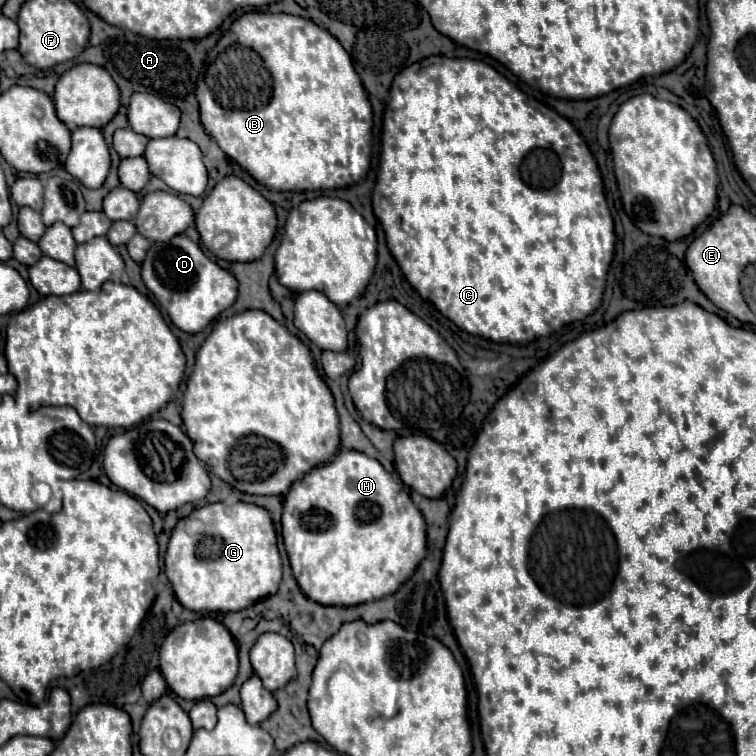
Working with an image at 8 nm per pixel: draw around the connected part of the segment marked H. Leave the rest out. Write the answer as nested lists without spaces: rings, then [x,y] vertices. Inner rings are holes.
[[[341,448],[327,464],[295,480],[283,500],[283,540],[299,588],[307,598],[325,606],[355,606],[393,594],[427,552],[425,520],[411,502],[409,490],[379,460],[349,448]]]

